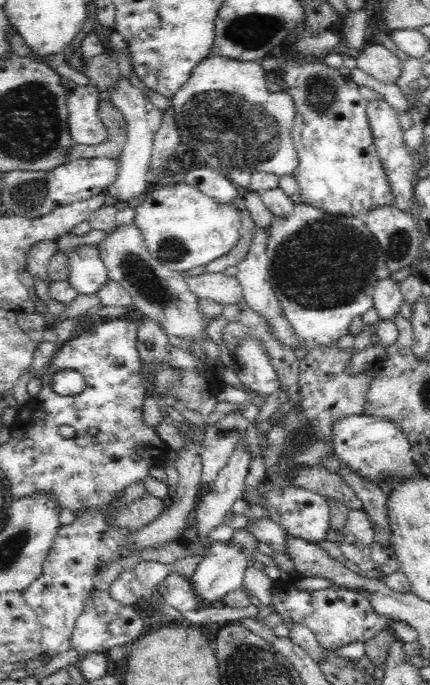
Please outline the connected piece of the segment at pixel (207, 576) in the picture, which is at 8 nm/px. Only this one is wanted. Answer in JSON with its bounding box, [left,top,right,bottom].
[189,530,259,606]

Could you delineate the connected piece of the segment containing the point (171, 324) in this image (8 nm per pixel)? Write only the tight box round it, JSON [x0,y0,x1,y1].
[97,221,206,343]

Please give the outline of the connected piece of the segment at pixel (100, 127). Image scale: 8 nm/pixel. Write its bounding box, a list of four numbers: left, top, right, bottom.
[68,85,107,145]

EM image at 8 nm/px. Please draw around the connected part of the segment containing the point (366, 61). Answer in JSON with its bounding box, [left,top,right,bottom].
[357,42,404,84]

